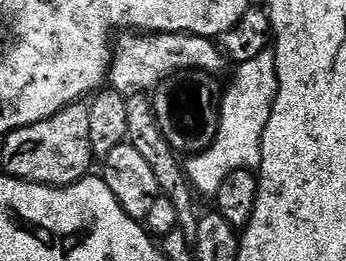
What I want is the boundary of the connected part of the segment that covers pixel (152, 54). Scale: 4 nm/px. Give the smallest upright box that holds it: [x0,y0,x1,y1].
[109,33,227,94]

